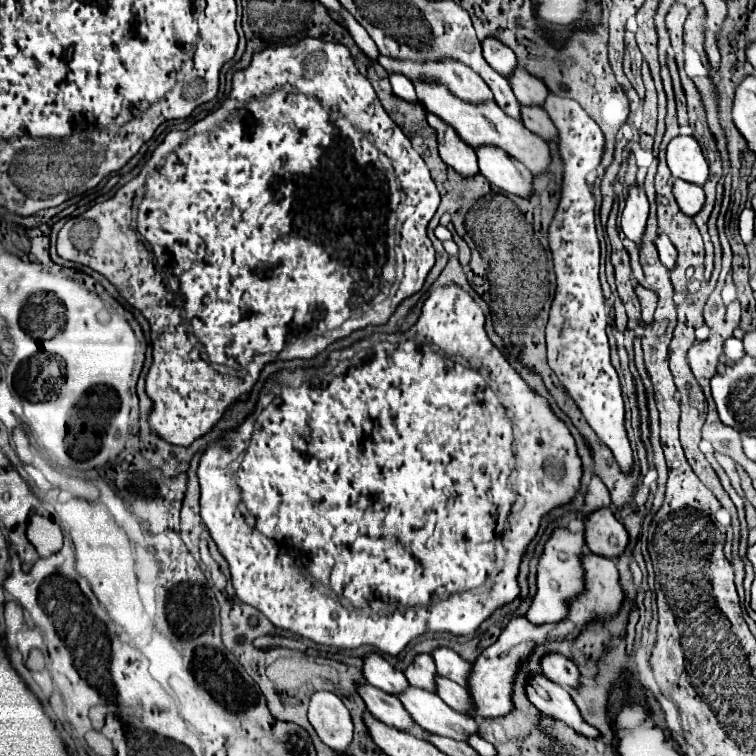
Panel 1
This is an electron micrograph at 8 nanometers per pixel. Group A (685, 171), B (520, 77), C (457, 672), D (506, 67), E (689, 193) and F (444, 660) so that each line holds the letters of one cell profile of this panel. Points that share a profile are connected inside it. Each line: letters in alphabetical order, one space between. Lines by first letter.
A
B
C F
D
E

